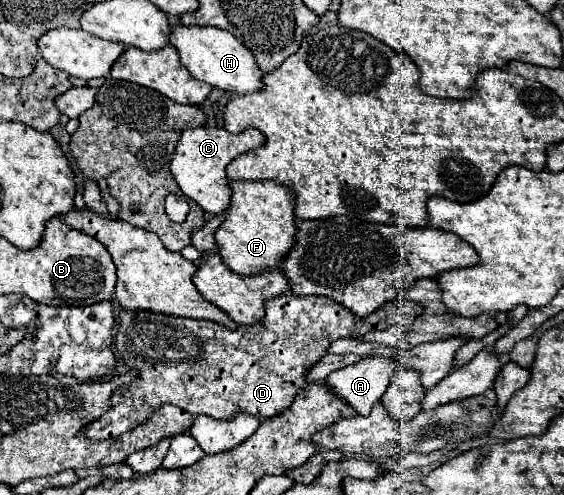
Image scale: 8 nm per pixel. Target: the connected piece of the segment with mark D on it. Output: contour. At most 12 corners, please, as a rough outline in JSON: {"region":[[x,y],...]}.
{"region":[[326,296],[266,302],[262,324],[122,312],[116,352],[138,380],[88,424],[94,440],[160,406],[274,418],[366,318]]}

